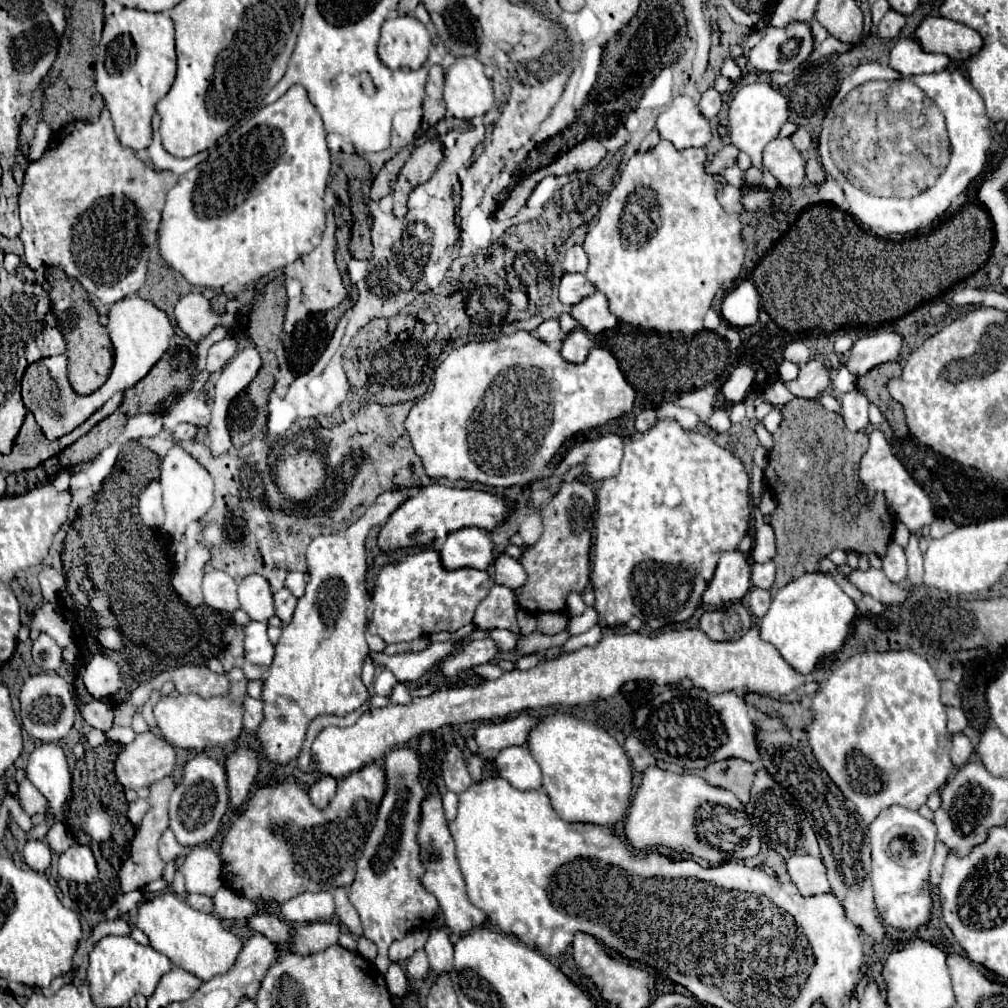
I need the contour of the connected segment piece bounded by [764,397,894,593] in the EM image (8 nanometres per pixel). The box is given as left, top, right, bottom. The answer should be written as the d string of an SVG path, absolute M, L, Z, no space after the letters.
M794 397L782 409L782 423L774 433L774 447L770 449L770 465L764 471L766 485L778 501L770 525L774 527L778 549L774 563L782 577L774 579L772 593L788 581L814 571L820 559L828 557L834 549L886 555L894 519L888 513L884 495L876 493L868 505L862 505L858 499L858 469L866 451L868 435L850 433L842 419L834 419L834 413L818 401Z

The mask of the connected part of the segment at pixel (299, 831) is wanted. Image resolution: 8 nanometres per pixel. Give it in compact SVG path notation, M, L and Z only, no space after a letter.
M370 763L360 771L340 779L338 793L326 809L318 809L300 783L276 783L258 787L246 801L246 809L242 809L238 819L226 831L220 845L224 885L236 895L264 905L282 905L300 893L320 893L332 891L336 887L348 887L354 881L356 861L360 859L364 843L374 827L380 799L382 767L376 763Z

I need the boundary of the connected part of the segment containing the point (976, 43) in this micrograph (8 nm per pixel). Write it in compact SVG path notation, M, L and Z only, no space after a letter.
M926 17L914 31L914 39L924 51L944 53L956 61L964 61L982 47L982 37L974 29L944 17Z

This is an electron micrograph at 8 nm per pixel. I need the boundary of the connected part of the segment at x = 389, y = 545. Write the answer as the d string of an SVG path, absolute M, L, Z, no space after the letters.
M432 483L428 487L420 487L414 495L406 497L406 501L390 515L390 519L386 521L386 525L382 525L378 533L378 547L382 551L424 547L436 539L446 539L448 533L458 531L462 527L478 527L484 531L492 531L508 515L508 509L510 501L494 497L486 491L454 489L440 483Z

